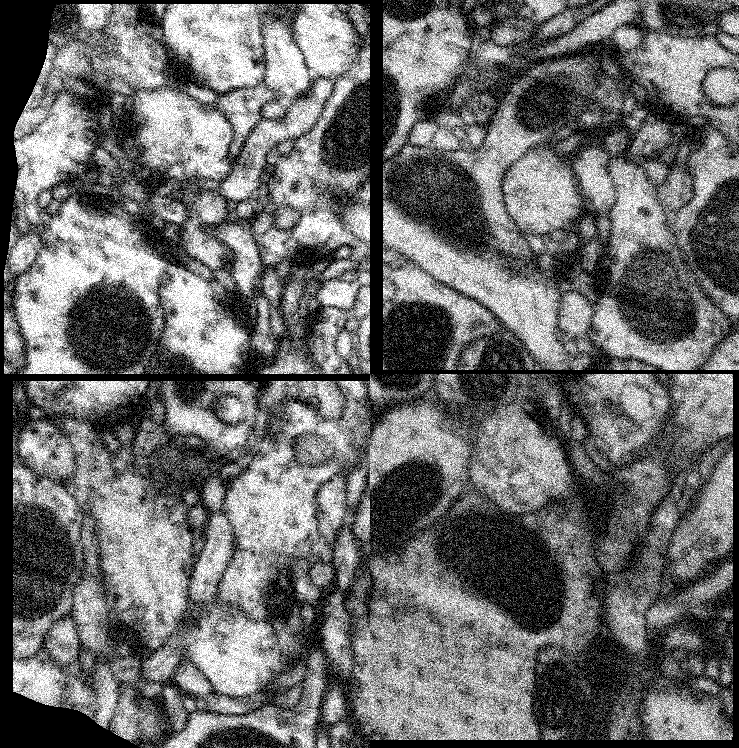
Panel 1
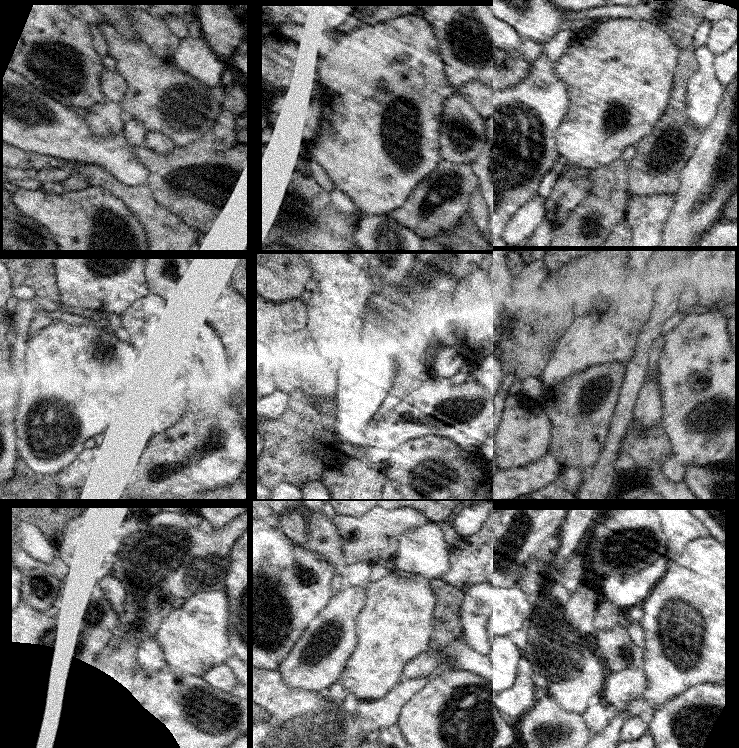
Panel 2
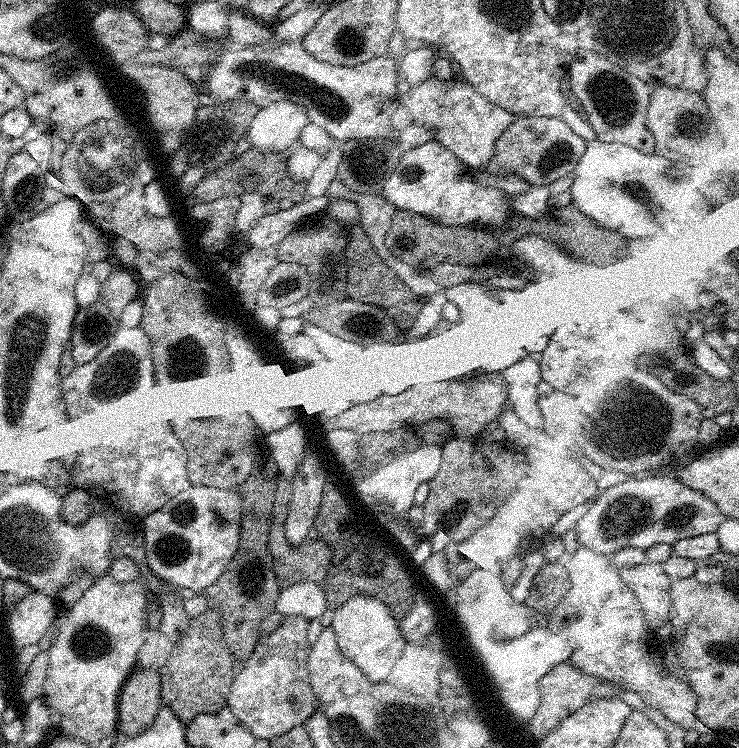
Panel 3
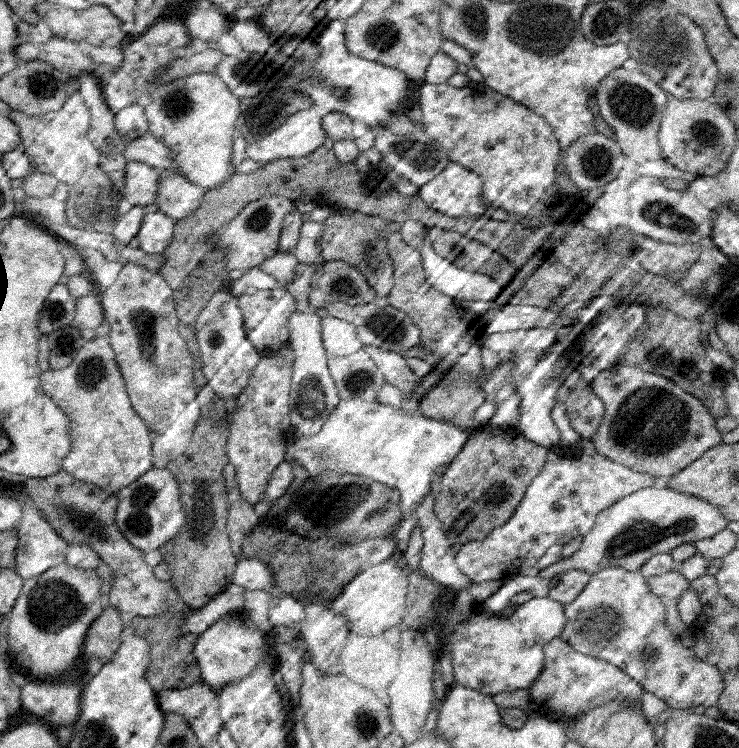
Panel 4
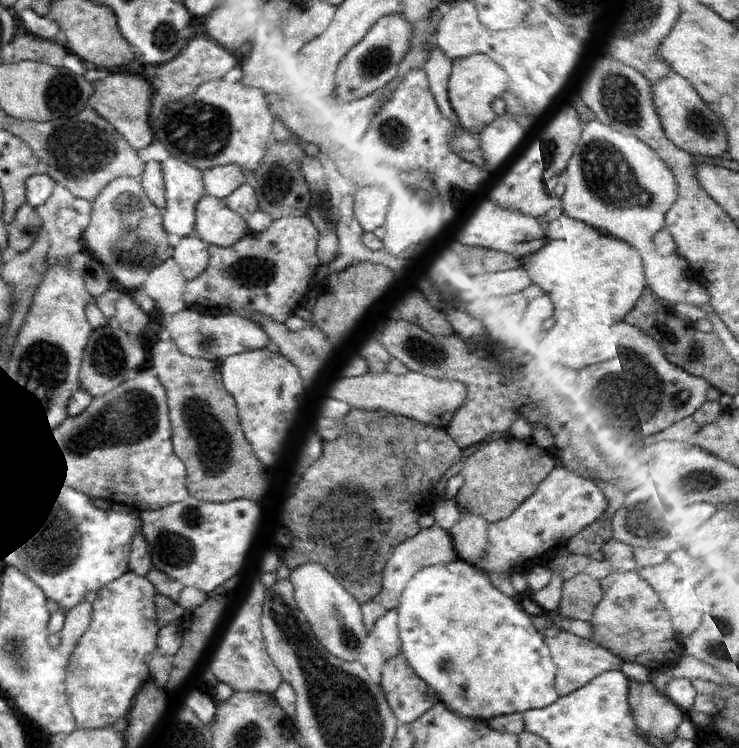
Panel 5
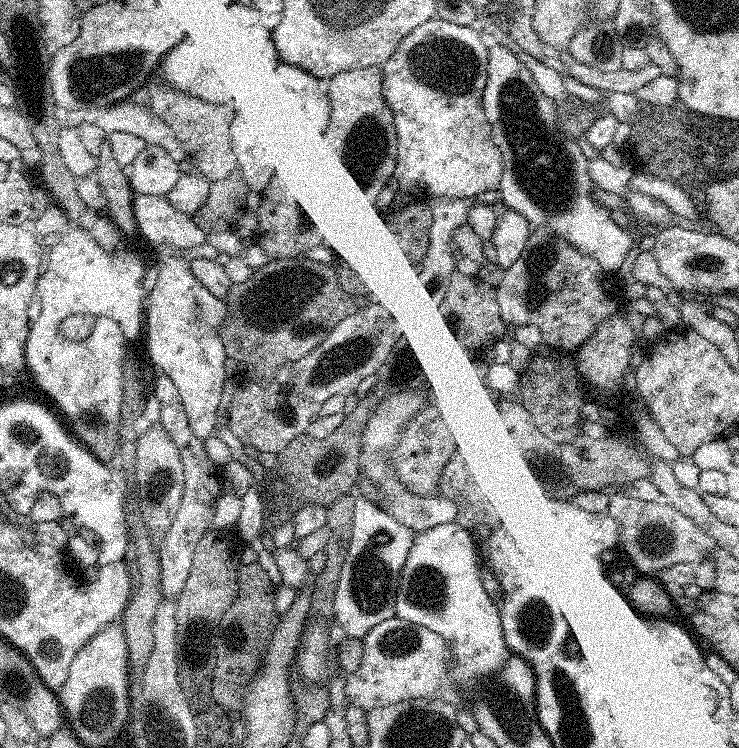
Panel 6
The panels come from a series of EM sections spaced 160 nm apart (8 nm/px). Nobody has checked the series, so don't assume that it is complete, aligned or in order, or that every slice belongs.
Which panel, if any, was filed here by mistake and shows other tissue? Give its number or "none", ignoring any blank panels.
1

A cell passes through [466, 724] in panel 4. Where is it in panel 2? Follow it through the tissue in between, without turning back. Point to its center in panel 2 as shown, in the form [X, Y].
[472, 47]

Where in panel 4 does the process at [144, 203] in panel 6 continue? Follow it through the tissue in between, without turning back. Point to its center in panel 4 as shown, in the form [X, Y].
[157, 233]

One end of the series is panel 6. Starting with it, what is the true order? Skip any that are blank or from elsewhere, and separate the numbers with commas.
6, 2, 5, 3, 4

